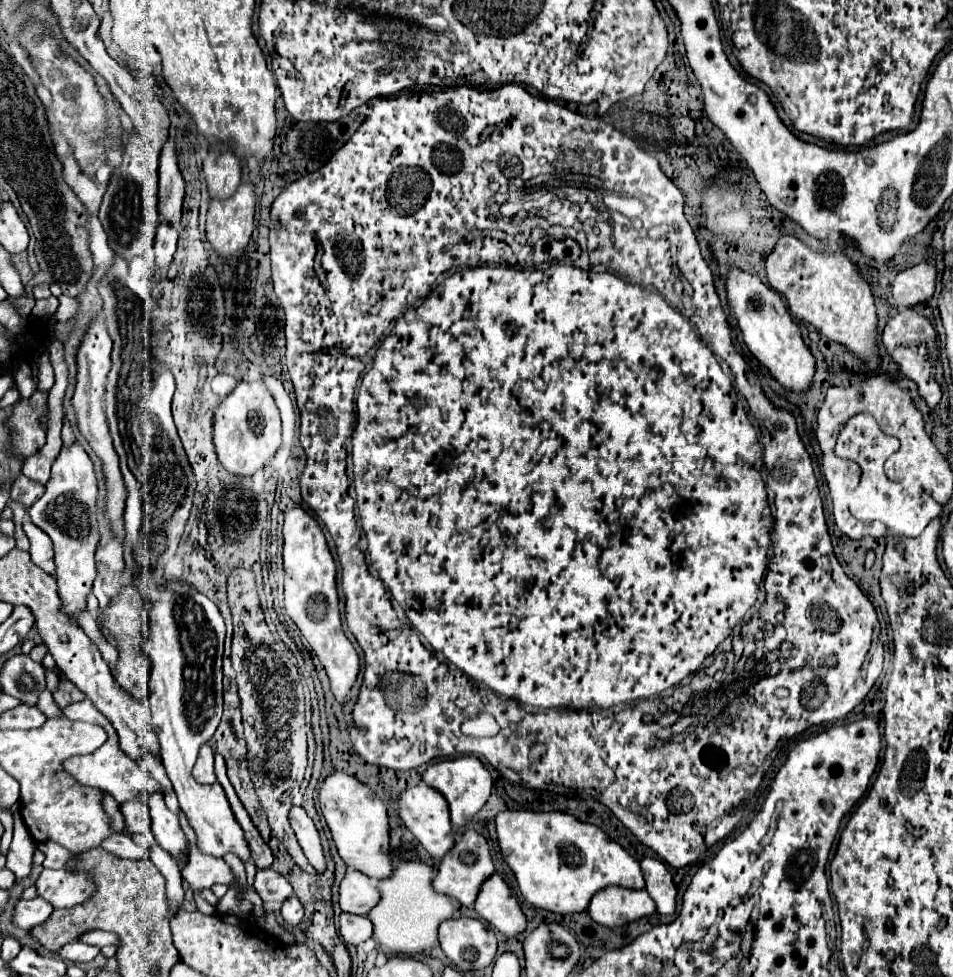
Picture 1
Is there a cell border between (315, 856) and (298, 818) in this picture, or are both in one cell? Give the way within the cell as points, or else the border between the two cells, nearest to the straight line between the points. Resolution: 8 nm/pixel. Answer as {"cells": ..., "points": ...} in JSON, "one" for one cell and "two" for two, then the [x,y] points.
{"cells":"one","points":[[310,837]]}

